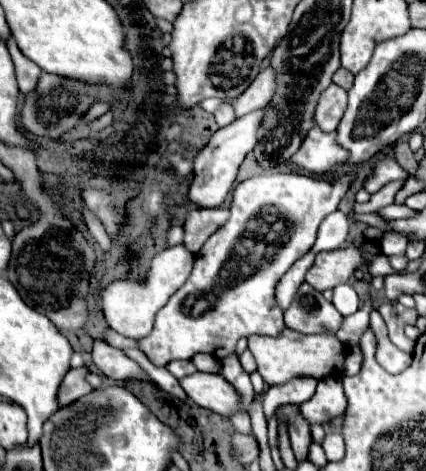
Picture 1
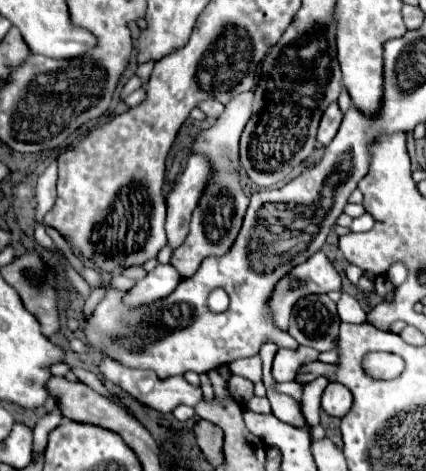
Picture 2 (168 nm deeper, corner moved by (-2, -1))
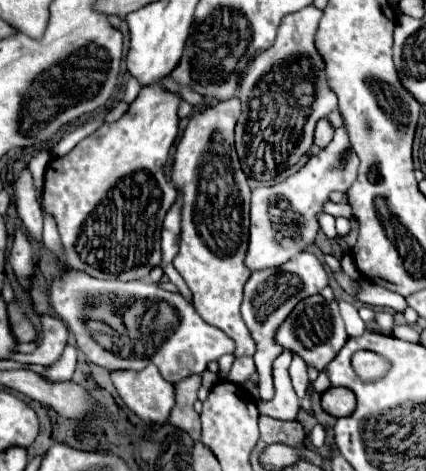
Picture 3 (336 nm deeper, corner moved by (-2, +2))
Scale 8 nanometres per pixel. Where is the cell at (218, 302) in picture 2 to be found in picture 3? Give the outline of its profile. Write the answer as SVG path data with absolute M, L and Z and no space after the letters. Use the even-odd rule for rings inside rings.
M238 97L196 111L190 117L188 131L184 131L176 147L172 181L184 193L184 205L180 251L172 265L188 283L200 317L234 339L234 357L254 357L256 343L240 317L242 287L250 277L250 271L244 265L248 247L250 187L234 151L238 111Z

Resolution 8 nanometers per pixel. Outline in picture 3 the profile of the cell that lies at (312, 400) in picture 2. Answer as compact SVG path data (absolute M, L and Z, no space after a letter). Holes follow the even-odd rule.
M312 295L312 297L302 299L292 309L292 313L288 315L288 319L282 323L282 327L276 333L276 341L284 349L298 351L298 355L308 365L314 365L314 367L320 369L318 379L312 383L312 389L316 393L324 393L330 387L330 381L328 381L328 377L324 373L324 367L340 351L340 347L346 343L346 339L348 339L348 335L346 335L346 329L344 329L340 311L338 311L338 303L336 301L326 301L322 295Z

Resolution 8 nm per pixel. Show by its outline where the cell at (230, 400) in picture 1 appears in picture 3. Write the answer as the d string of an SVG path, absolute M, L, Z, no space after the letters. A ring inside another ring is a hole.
M154 365L142 371L112 371L110 375L126 407L148 425L158 427L170 417L176 403L176 389L162 379Z

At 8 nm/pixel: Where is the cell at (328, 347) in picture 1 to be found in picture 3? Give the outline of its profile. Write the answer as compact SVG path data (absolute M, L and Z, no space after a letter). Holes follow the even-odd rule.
M286 349L282 351L274 365L272 365L272 375L274 375L274 387L276 387L276 395L272 401L260 403L260 413L274 417L274 419L284 419L284 421L294 421L298 417L300 411L300 399L294 393L294 387L290 383L290 375L288 375L288 367L290 367L290 359L292 353Z

